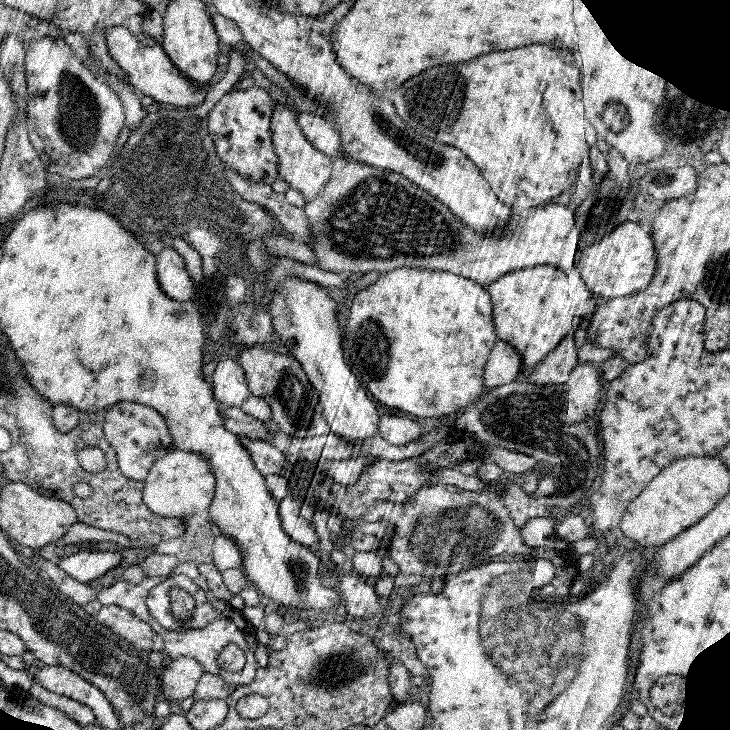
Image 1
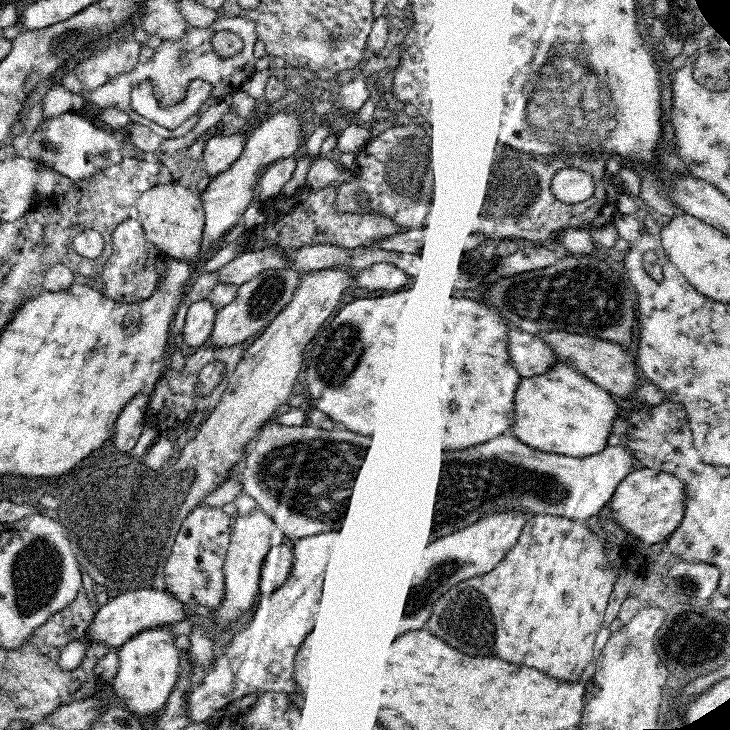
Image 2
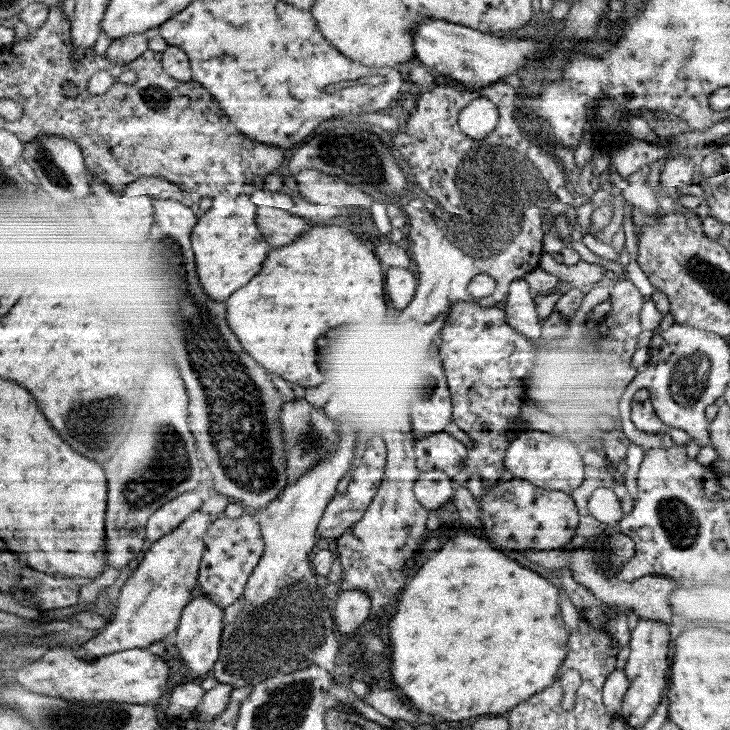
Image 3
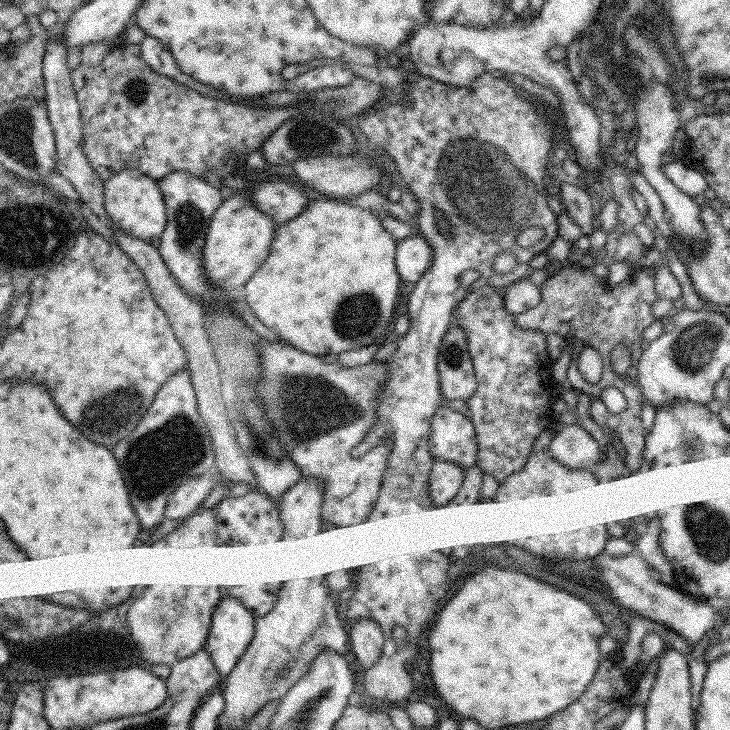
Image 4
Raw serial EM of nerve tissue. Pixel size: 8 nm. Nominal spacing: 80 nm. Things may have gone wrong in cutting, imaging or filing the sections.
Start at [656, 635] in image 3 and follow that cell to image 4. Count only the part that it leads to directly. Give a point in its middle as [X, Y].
[671, 721]

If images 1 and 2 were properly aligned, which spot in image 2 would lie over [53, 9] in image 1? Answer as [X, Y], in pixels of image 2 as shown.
[8, 685]

